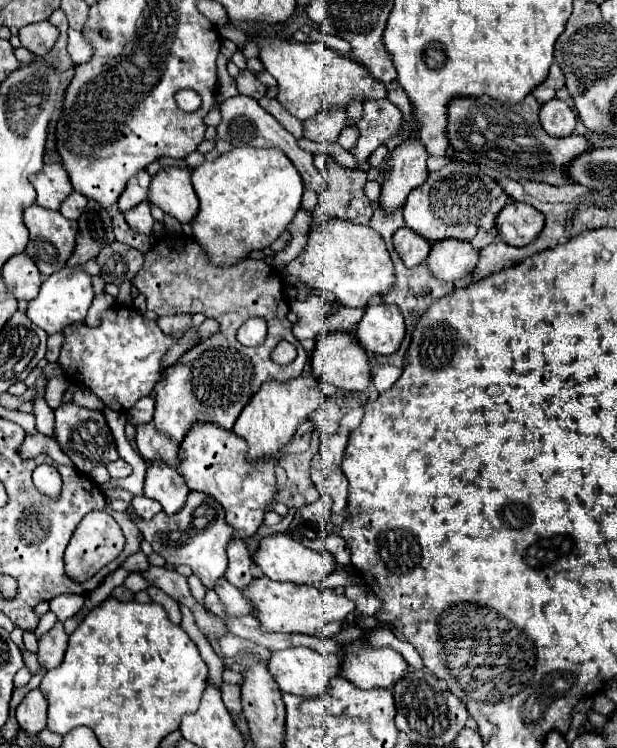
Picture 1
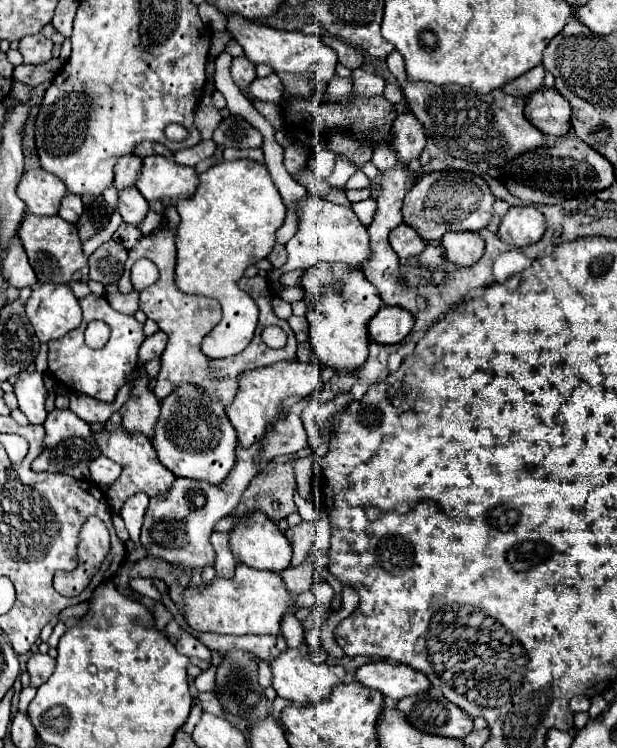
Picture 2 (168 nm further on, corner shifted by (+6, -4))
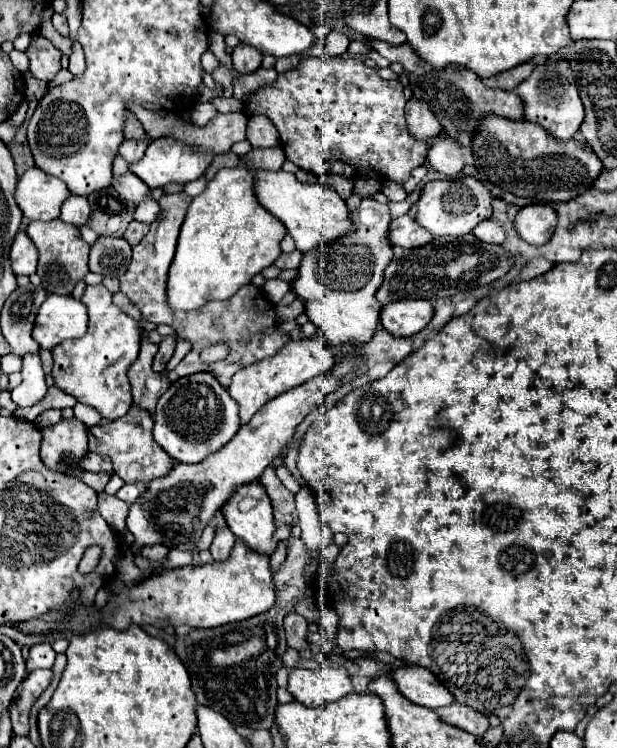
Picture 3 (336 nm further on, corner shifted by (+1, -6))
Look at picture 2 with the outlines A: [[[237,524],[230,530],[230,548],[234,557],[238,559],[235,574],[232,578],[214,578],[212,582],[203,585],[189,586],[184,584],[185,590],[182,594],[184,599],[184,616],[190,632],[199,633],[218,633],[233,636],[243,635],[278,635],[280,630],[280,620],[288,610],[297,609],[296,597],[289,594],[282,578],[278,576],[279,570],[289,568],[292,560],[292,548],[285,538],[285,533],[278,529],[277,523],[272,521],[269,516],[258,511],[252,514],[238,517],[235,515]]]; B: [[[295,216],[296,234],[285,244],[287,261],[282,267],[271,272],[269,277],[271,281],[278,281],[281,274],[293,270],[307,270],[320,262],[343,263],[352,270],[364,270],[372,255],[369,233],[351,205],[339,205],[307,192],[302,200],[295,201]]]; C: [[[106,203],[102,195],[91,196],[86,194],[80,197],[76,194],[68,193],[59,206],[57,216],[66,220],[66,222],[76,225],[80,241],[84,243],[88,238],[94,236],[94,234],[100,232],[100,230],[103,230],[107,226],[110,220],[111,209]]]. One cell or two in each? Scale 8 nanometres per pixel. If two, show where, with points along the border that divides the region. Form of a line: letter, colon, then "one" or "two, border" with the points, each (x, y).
A: two, border (239, 562), (242, 561), (255, 568), (270, 569), (277, 572)
B: one
C: two, border (81, 197), (82, 212), (75, 224)

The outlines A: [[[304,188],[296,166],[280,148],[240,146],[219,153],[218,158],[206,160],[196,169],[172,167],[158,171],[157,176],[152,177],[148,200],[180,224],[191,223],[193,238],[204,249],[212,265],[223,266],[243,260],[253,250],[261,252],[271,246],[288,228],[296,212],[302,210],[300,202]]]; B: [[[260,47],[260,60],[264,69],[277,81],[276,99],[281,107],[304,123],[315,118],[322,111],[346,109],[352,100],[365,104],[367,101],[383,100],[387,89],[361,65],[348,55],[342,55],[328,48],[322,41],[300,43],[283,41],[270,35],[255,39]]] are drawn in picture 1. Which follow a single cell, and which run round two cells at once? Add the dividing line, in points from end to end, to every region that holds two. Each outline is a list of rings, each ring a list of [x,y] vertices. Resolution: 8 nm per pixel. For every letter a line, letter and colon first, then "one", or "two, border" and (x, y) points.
A: two, border (191, 169), (190, 183), (199, 204), (191, 222)
B: one

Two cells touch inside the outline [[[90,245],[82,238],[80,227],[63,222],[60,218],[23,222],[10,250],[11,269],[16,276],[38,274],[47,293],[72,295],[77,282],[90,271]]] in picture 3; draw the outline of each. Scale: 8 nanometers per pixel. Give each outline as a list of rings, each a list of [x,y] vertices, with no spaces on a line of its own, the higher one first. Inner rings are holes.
[[[57,218],[51,221],[28,221],[26,231],[38,251],[36,274],[42,280],[42,288],[47,293],[72,295],[77,282],[83,280],[90,271],[88,261],[91,244],[82,238],[80,227]]]
[[[23,222],[16,234],[10,250],[11,269],[16,276],[31,276],[38,268],[38,251],[29,239],[26,231],[27,222]]]

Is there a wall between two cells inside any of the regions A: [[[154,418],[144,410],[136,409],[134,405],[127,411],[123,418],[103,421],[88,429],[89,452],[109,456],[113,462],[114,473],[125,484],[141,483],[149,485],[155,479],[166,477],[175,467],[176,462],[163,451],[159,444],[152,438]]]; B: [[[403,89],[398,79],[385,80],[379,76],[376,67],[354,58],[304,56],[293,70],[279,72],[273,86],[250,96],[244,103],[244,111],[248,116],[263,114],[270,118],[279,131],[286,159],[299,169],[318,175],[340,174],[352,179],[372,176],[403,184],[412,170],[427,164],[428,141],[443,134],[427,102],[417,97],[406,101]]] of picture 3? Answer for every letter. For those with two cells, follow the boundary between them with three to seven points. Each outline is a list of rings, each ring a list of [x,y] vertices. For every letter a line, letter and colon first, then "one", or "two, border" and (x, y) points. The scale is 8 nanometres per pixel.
A: one
B: two, border (406, 101), (404, 111), (407, 131), (413, 137), (427, 141)

